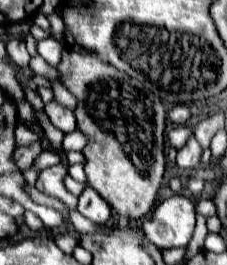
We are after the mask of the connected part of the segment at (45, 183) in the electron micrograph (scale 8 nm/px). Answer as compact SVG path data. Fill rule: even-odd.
M57 163L57 165L47 167L47 169L41 171L35 187L37 187L41 193L51 195L51 197L57 197L57 199L63 201L67 207L75 209L75 207L77 207L77 197L71 195L71 193L67 191L67 187L63 185L65 175L67 175L65 163Z

